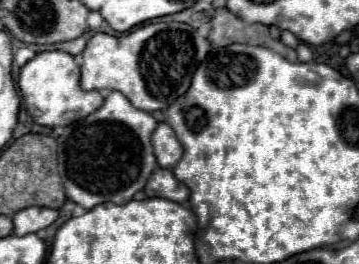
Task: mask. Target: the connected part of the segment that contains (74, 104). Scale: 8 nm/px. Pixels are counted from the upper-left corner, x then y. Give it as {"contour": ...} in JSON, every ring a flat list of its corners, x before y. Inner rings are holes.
{"contour":[[61,50,51,52,39,52,33,60,29,60,19,74,19,90,25,100,27,112,33,116,33,120,41,126,65,126,63,114,73,112,75,118,85,118,91,112,95,112,103,104,103,96,99,92,85,92,79,86,79,66,75,58]]}

